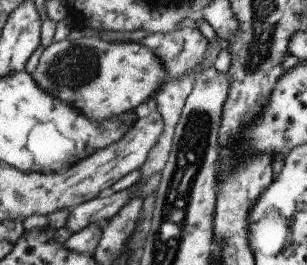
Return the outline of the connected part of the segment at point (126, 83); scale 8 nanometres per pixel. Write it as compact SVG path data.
M79 37L70 41L65 38L51 43L42 51L30 76L43 93L77 109L89 121L103 121L134 110L139 103L147 101L149 97L153 98L165 81L165 71L161 67L161 61L145 45L139 42L112 43L101 41L97 37Z

